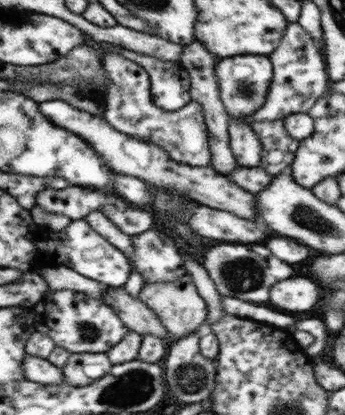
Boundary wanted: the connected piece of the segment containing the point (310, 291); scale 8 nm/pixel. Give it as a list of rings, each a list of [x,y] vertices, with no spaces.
[[[286,278],[277,282],[269,291],[273,306],[289,312],[305,312],[311,310],[319,301],[319,286],[311,278]]]

